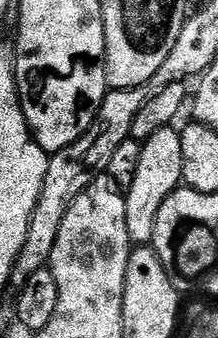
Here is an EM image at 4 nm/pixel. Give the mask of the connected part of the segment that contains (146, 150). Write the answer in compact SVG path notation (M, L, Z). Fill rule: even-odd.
M174 131L157 133L141 142L139 161L136 167L132 185L124 193L126 199L126 214L128 215L128 235L131 242L138 247L146 247L153 242L156 215L174 190L182 185L182 142L179 134Z

